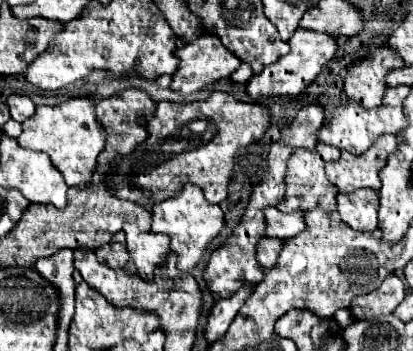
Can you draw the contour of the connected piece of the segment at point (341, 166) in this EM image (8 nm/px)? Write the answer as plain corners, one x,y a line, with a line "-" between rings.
383,135
361,155
341,151
341,159
327,165
329,181
345,193
353,193
361,187
379,189
379,171
385,167
387,157
397,151
397,139

